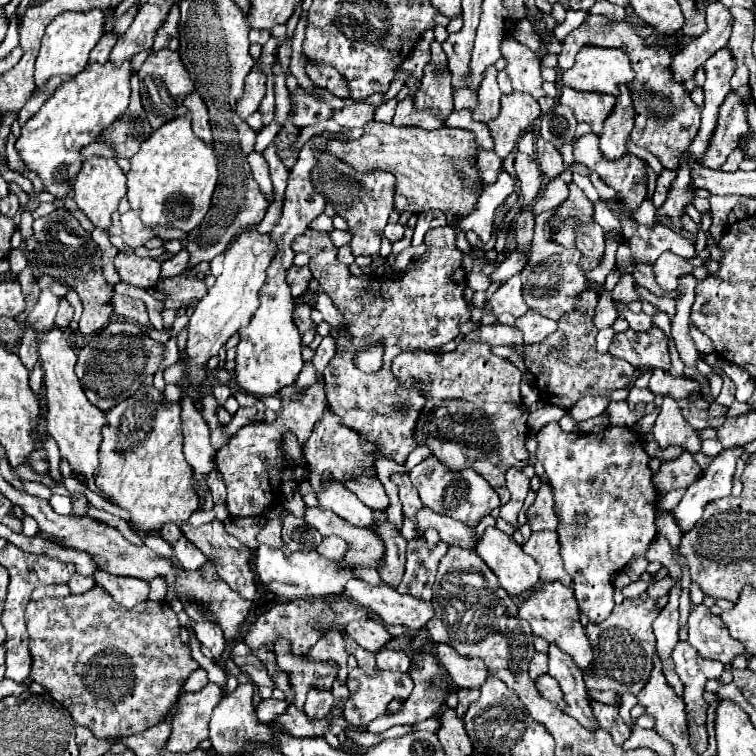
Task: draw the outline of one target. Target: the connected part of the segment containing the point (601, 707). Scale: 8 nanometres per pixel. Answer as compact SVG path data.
M593 702L593 710L595 710L595 718L599 720L601 728L607 730L617 744L623 744L629 738L629 728L623 722L623 718L619 716L619 708L617 706L607 706L607 704L599 704Z

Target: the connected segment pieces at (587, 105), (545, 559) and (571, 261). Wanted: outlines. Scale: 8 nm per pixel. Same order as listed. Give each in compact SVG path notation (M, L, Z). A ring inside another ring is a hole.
M563 86L559 102L571 106L577 122L587 122L591 126L591 130L597 136L601 136L603 122L613 112L617 100L607 94L583 94L583 92Z
M533 532L531 538L523 544L523 550L535 558L535 562L543 568L541 582L561 582L563 586L571 584L571 576L563 568L563 558L559 556L559 536L557 532Z
M539 214L535 220L535 236L531 244L531 258L527 262L527 268L521 272L521 282L523 282L523 298L525 304L551 318L559 320L563 314L569 314L575 310L575 300L579 298L581 292L587 290L587 278L585 270L581 268L581 252L575 250L563 250L563 246L555 246L551 238L545 238L543 234L543 224L549 218L549 214ZM551 278L557 278L557 288L551 288Z

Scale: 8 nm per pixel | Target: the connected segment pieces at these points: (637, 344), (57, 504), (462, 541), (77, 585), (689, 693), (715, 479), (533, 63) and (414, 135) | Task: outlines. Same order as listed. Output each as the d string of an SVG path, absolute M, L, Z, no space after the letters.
M657 326L647 332L635 332L631 328L625 332L617 332L609 346L609 354L627 360L635 368L651 366L669 370L671 366L667 338Z
M53 494L51 500L49 500L51 508L59 514L65 514L65 516L73 516L73 510L71 510L71 498L69 496L59 496L59 494Z
M423 508L423 510L419 510L419 522L417 522L417 532L419 532L419 536L421 536L429 526L433 526L433 528L439 530L441 540L443 540L445 544L461 546L461 548L467 548L467 550L475 550L475 546L477 546L475 528L465 526L463 522L453 520L453 518L449 518L449 516L437 514L437 512L429 510L429 508Z
M75 574L69 582L69 588L71 588L71 594L83 594L85 590L91 590L95 586L95 578L85 578L81 574Z
M679 642L671 654L675 662L675 672L681 678L685 686L685 704L687 704L687 716L689 716L689 734L691 734L691 746L699 754L707 750L707 708L709 702L705 702L705 682L711 678L719 678L723 672L721 662L711 662L707 658L699 658L695 654L695 648L691 648L687 642Z
M729 448L721 452L711 466L705 468L705 476L693 482L681 502L671 510L675 522L683 532L689 532L695 522L703 516L707 502L715 498L725 498L731 494L731 478L735 472L735 462L743 454L741 448Z
M507 34L501 42L501 56L507 62L505 72L511 78L513 90L531 94L535 100L545 96L545 92L541 88L541 84L543 84L541 64L537 60L537 56L527 46L519 44L517 40L513 40Z
M369 122L365 126L365 134L359 140L349 142L329 142L327 148L341 162L353 166L359 174L367 174L371 170L385 170L395 176L395 210L401 212L421 212L421 210L441 210L451 214L455 222L467 218L477 208L477 198L485 186L475 190L475 184L481 182L479 170L475 168L479 146L475 144L475 136L469 130L423 130L423 128L397 128L393 124Z

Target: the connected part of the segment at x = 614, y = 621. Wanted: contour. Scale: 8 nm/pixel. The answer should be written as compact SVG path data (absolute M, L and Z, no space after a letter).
M625 598L619 606L613 608L611 616L603 624L589 626L591 646L595 650L595 674L591 678L585 676L587 688L613 690L617 694L639 694L641 688L651 678L653 656L655 656L655 636L651 622L659 616L661 608L657 600L641 600L641 598Z

